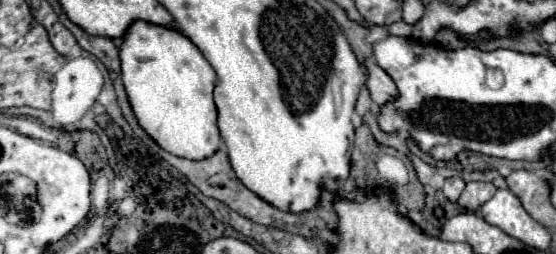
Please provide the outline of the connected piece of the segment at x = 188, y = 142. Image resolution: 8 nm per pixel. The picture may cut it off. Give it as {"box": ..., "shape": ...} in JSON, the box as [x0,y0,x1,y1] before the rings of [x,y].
{"box":[119,20,221,160],"shape":[[[135,20],[119,46],[121,78],[139,126],[169,154],[201,160],[221,146],[217,108],[213,106],[215,74],[203,54],[179,30]]]}

